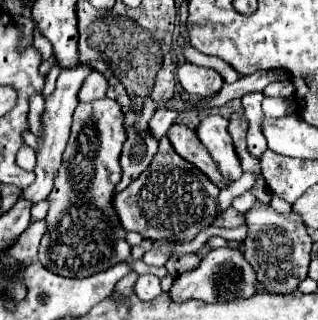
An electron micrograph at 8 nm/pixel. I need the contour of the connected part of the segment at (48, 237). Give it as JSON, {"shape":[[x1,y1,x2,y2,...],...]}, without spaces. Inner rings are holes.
{"shape":[[98,99,92,103,80,103,74,111,70,141,62,157,62,165,54,179,54,189,48,195,48,215,46,215,46,233,38,247,38,261,52,273,60,277,74,277,84,279,94,273,106,271,116,263,130,259,130,245,126,243,126,231,116,219,116,211,112,211,112,195,116,193,116,185,120,183,122,169,120,169,120,151,126,141,124,131,124,113,114,99]]}

